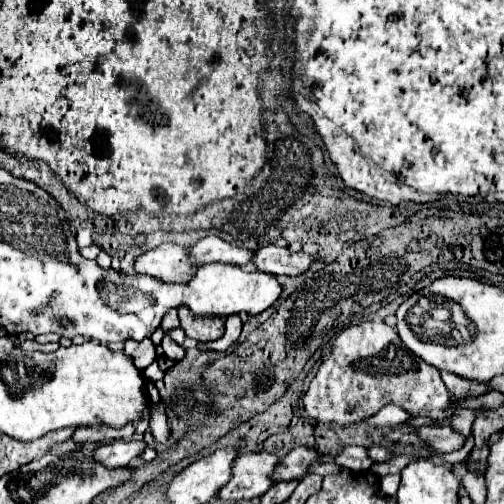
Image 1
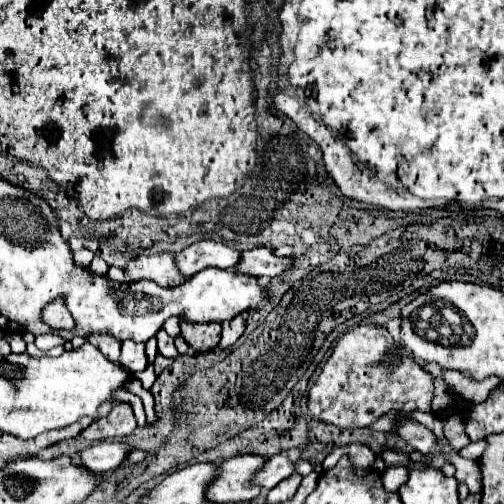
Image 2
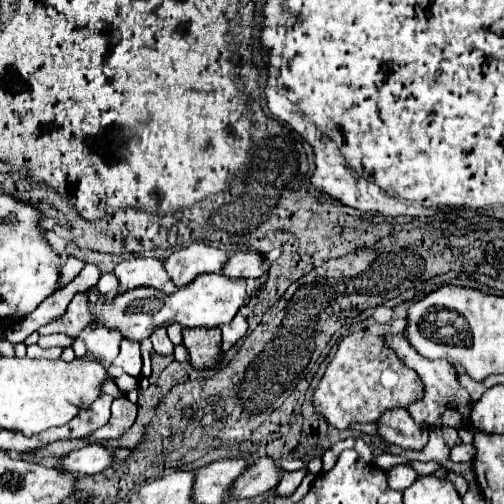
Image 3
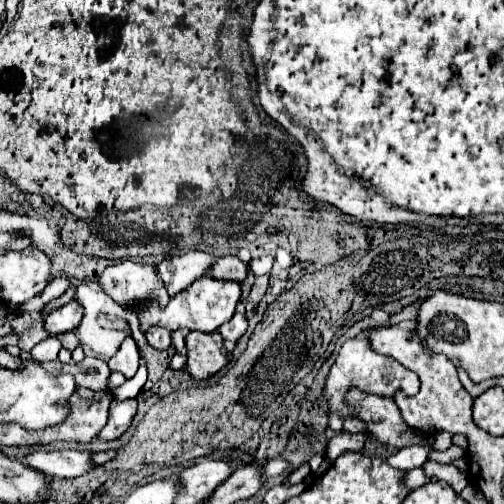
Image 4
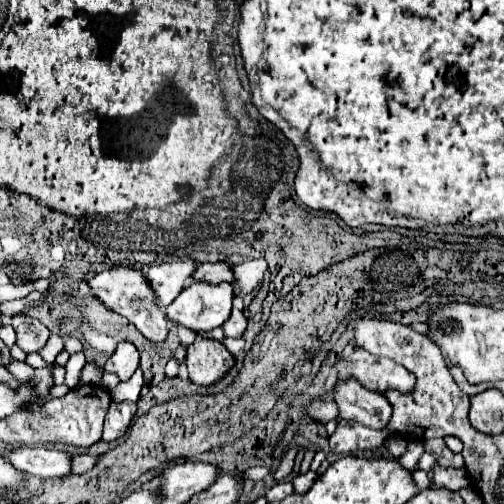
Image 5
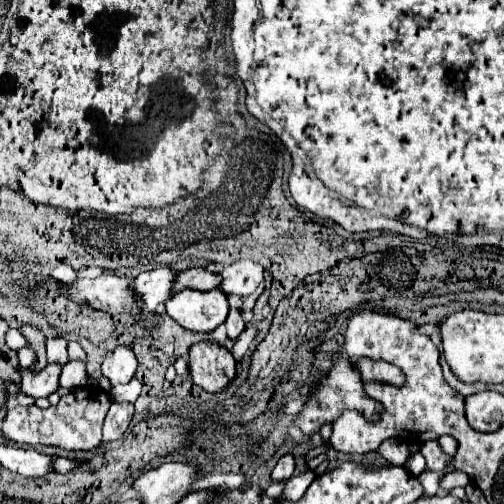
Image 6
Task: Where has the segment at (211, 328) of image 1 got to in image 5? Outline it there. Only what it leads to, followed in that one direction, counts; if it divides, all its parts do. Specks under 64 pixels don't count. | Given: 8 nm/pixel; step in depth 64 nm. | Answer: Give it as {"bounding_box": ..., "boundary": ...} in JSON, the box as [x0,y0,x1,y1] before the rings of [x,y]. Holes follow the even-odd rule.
{"bounding_box":[186,338,234,386],"boundary":[[[196,338],[196,342],[188,346],[186,366],[194,384],[212,386],[222,380],[234,366],[234,356],[222,342],[216,342],[212,338]]]}

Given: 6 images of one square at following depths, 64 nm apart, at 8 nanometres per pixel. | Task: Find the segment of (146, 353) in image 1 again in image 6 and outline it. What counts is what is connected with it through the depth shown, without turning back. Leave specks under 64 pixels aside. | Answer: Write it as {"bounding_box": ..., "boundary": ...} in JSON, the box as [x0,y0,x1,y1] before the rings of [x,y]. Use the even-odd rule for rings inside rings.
{"bounding_box":[102,346,136,386],"boundary":[[[118,346],[110,356],[106,356],[106,360],[102,362],[102,376],[108,378],[108,382],[112,386],[116,384],[126,384],[132,380],[134,372],[136,372],[136,356],[130,348],[126,346]]]}

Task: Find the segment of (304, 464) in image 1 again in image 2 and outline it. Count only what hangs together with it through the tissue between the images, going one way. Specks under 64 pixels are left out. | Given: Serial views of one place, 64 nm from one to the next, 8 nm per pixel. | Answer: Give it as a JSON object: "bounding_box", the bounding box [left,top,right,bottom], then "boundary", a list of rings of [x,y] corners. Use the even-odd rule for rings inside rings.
{"bounding_box":[254,454,294,490],"boundary":[[[278,454],[278,456],[270,456],[264,464],[264,468],[260,470],[260,474],[256,474],[254,484],[260,486],[262,490],[272,490],[278,482],[282,482],[288,474],[294,472],[292,462],[286,458],[286,454]]]}

